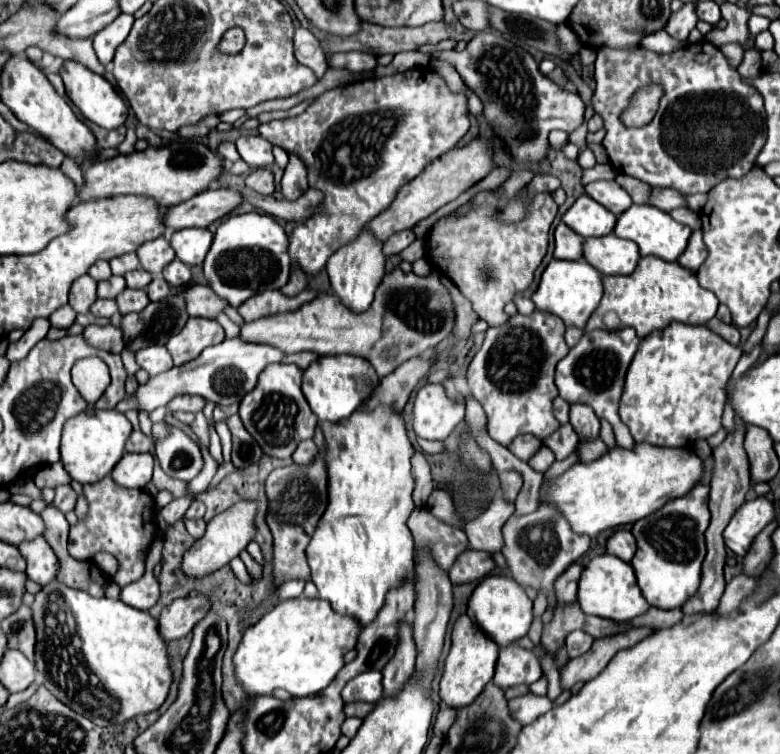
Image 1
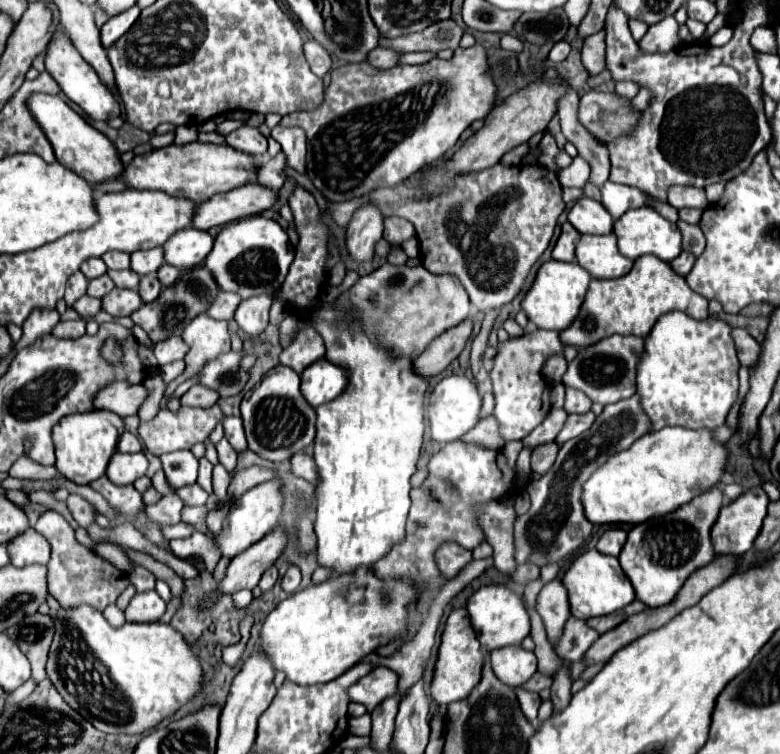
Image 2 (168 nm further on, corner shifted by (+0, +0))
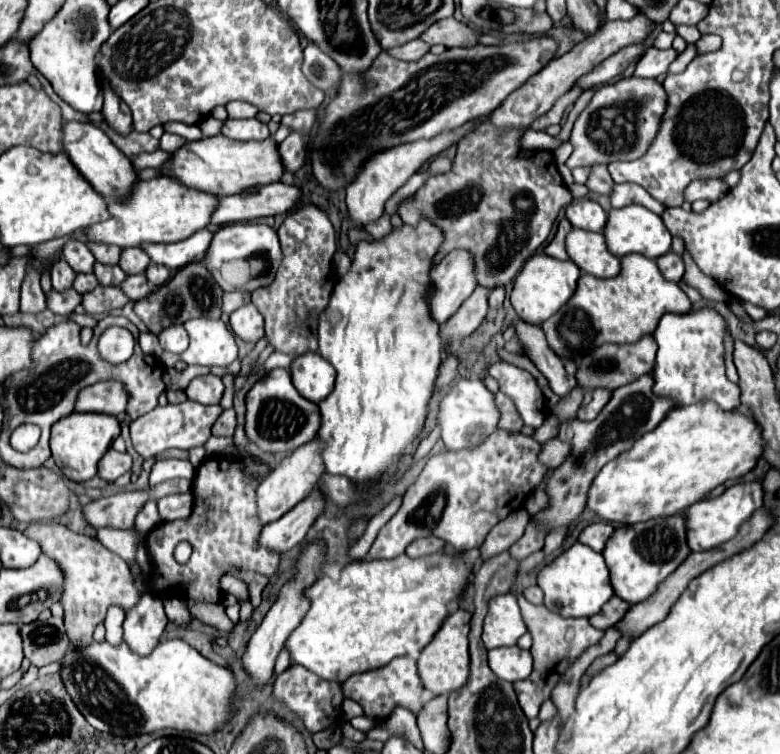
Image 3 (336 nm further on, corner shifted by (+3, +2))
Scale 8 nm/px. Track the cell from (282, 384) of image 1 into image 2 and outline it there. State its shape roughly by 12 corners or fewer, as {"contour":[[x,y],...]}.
{"contour":[[272,368],[242,400],[248,448],[282,462],[314,442],[300,376]]}

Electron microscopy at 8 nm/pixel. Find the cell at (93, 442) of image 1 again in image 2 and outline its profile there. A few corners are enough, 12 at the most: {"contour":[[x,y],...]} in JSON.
{"contour":[[108,410],[70,414],[52,430],[70,482],[104,476],[124,422]]}

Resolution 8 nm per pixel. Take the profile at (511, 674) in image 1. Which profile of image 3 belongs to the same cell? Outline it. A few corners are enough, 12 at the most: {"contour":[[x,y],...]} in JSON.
{"contour":[[489,650],[491,670],[507,682],[533,670],[529,650]]}

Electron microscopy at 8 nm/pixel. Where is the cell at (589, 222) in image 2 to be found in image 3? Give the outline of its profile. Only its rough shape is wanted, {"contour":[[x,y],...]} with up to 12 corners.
{"contour":[[595,200],[565,208],[573,228],[603,232],[607,212]]}

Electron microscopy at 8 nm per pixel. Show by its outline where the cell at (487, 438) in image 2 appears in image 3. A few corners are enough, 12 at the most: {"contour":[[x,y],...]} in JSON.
{"contour":[[503,392],[495,394],[499,430],[519,432],[523,420]]}

